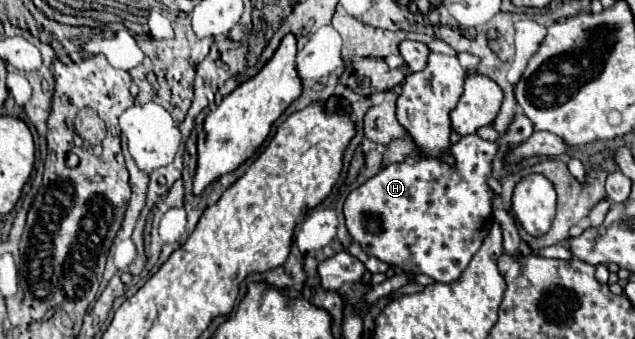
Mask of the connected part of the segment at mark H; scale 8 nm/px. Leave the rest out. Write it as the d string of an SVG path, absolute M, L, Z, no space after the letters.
M464 135L458 143L450 143L450 153L454 157L452 165L438 157L420 157L414 165L386 165L380 173L354 189L344 201L346 227L354 243L358 243L368 255L374 255L408 275L424 273L438 283L460 279L492 227L492 201L496 193L488 185L488 179L492 175L492 159L496 151L498 143L482 141L478 135Z

